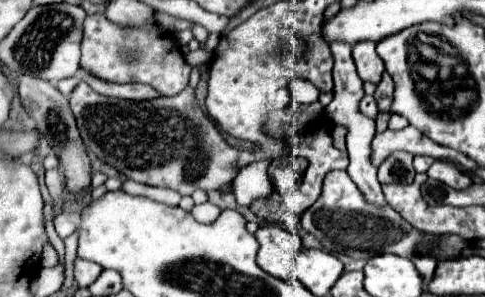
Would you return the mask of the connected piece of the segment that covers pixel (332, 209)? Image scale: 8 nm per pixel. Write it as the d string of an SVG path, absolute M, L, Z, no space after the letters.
M347 171L327 173L323 195L313 207L309 207L309 211L303 213L301 221L303 229L311 233L325 247L325 251L331 251L333 255L347 255L353 259L371 259L373 255L381 253L393 253L413 259L415 255L419 255L417 243L429 243L431 239L435 239L435 235L415 231L393 207L369 205Z

